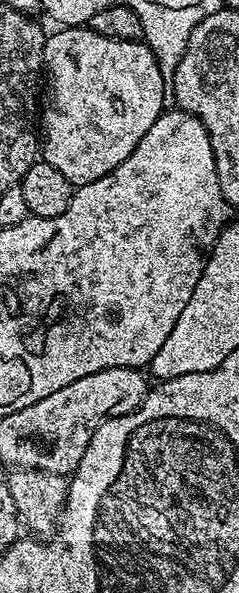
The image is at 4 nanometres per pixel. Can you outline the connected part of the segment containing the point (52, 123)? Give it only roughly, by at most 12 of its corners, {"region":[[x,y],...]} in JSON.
{"region":[[138,40],[43,41],[41,160],[72,184],[125,162],[165,111]]}

